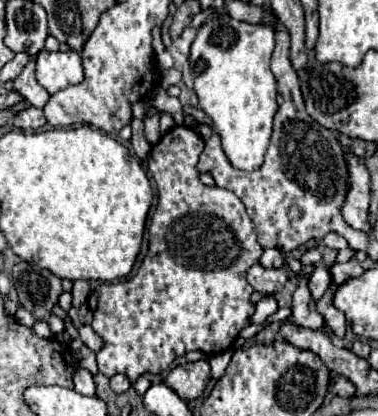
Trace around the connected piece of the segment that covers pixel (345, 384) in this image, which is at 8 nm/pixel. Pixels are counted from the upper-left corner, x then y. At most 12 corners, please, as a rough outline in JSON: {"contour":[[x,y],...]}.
{"contour":[[335,375],[329,393],[353,397],[355,385],[349,379]]}

